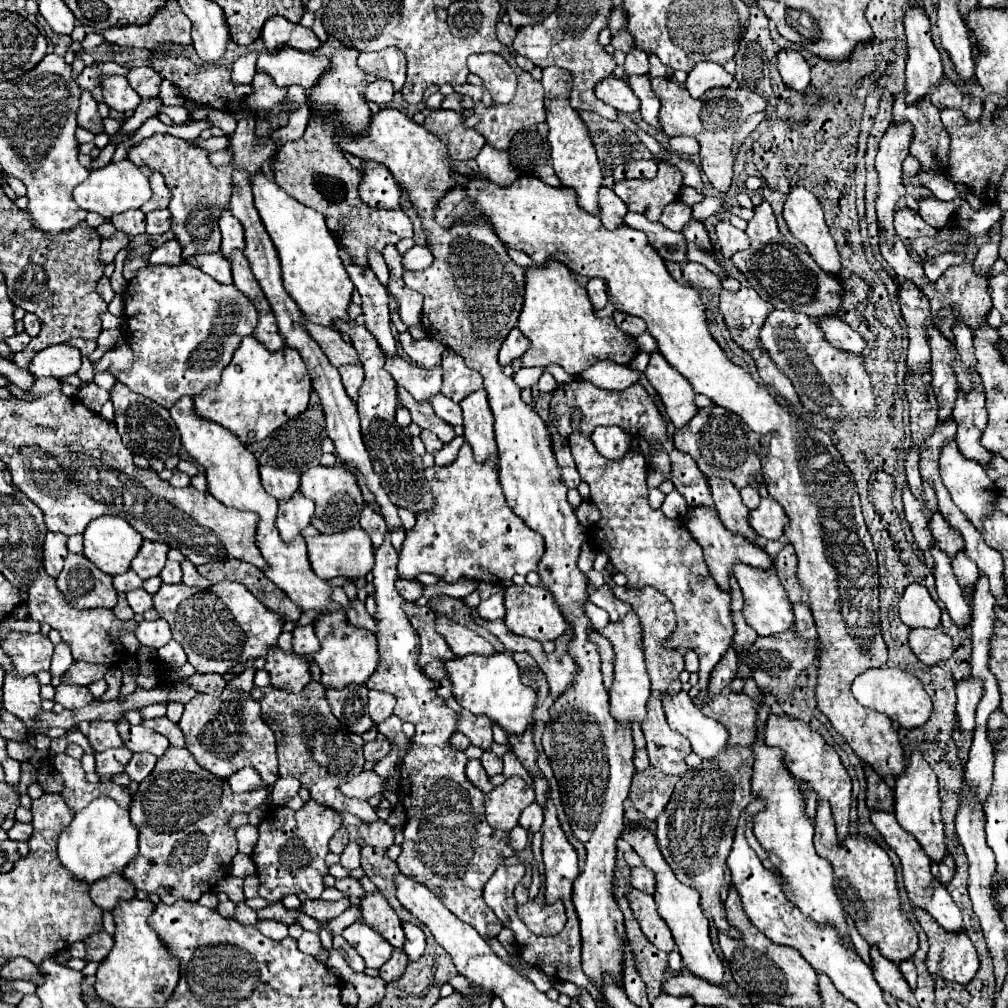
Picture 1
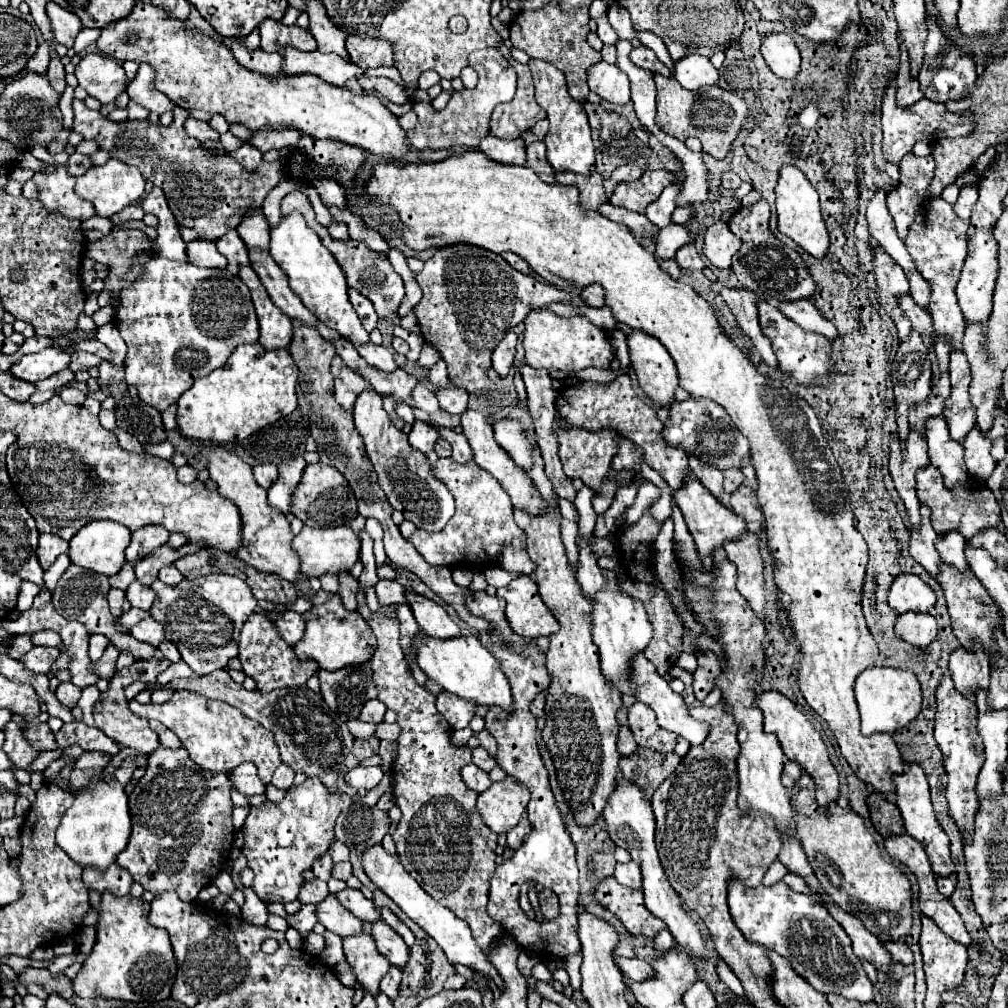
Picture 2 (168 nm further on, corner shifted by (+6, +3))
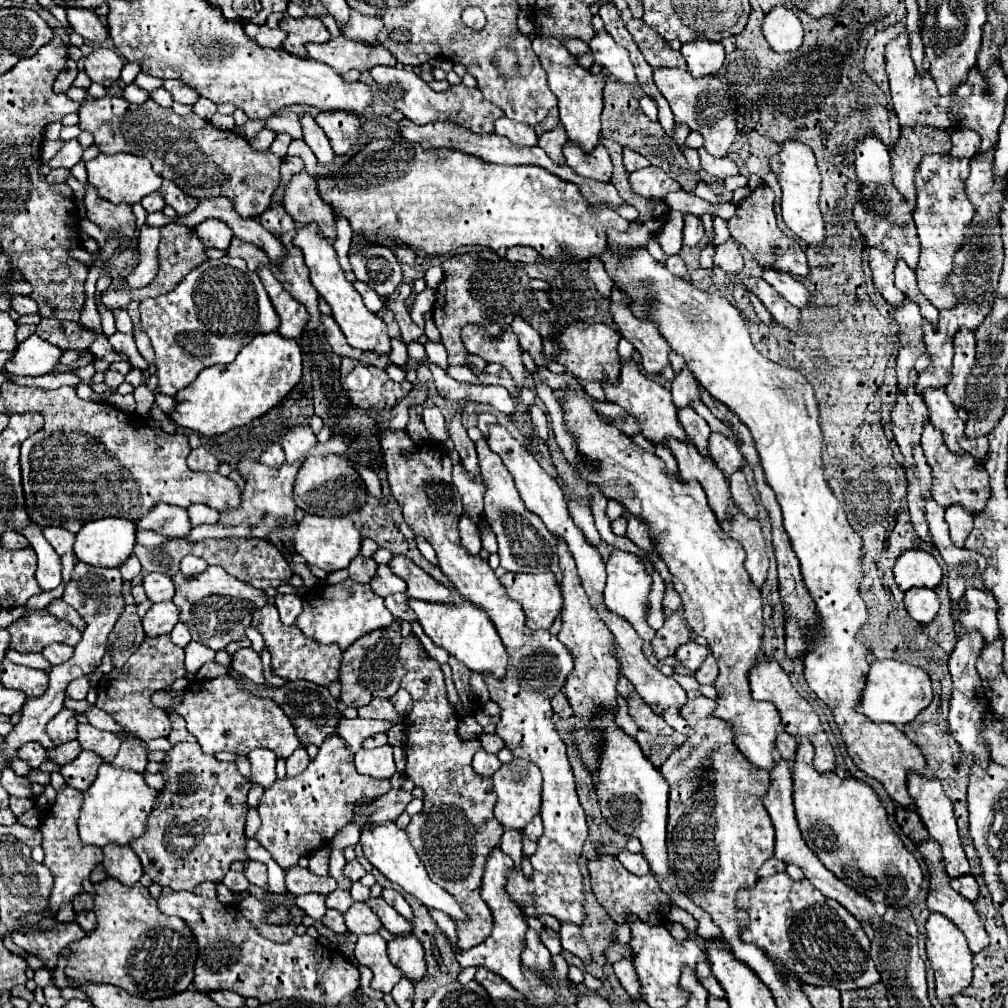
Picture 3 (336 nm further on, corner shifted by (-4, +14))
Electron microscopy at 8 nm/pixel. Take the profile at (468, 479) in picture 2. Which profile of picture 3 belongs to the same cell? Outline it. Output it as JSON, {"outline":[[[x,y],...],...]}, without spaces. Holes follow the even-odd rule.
{"outline":[[[457,464],[453,468],[453,484],[457,486],[457,492],[459,492],[461,500],[463,500],[465,514],[475,524],[479,524],[481,522],[481,514],[483,514],[483,494],[485,494],[485,486],[481,482],[481,476],[471,480],[465,474],[465,468],[461,464]]]}

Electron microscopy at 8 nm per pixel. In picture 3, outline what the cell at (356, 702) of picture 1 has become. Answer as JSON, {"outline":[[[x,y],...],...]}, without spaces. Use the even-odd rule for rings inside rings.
{"outline":[[[395,620],[387,628],[373,630],[365,636],[361,636],[353,646],[349,646],[343,652],[343,664],[341,664],[341,702],[345,706],[361,708],[369,704],[373,698],[391,698],[401,684],[401,678],[405,676],[405,668],[399,660],[399,646],[401,646],[401,624]]]}

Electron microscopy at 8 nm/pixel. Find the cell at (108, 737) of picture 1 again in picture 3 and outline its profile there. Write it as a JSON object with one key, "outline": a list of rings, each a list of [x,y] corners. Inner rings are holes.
{"outline":[[[79,724],[79,744],[83,750],[95,752],[103,762],[111,762],[117,756],[121,740],[115,734],[93,728],[91,724]]]}

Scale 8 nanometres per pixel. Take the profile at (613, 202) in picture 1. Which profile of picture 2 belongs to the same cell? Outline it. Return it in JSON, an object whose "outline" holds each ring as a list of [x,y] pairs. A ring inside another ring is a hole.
{"outline":[[[591,169],[591,175],[587,179],[575,173],[557,173],[555,177],[557,183],[579,187],[579,201],[585,211],[597,211],[603,203],[609,203],[603,187],[603,177],[595,169]]]}

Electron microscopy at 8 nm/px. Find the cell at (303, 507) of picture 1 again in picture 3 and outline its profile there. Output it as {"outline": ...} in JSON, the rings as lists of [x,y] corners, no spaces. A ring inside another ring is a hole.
{"outline":[[[303,424],[303,426],[289,428],[285,432],[281,444],[287,454],[287,462],[295,462],[295,460],[305,460],[307,450],[317,444],[317,438],[315,438],[313,430],[307,424]]]}

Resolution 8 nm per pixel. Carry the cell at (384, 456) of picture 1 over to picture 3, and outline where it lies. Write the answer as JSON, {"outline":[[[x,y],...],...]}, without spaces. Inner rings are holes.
{"outline":[[[405,432],[397,434],[381,434],[381,448],[385,458],[385,470],[389,488],[395,500],[401,506],[403,518],[409,528],[423,536],[437,552],[439,566],[453,582],[457,592],[485,608],[489,618],[493,620],[509,656],[507,672],[503,678],[495,678],[493,674],[483,674],[483,680],[489,688],[491,700],[501,706],[501,720],[497,722],[497,734],[503,738],[505,746],[513,752],[513,756],[535,762],[543,774],[543,836],[537,842],[537,852],[531,856],[533,878],[527,880],[521,870],[513,868],[509,872],[507,892],[517,904],[525,904],[525,912],[529,916],[551,914],[561,922],[573,922],[577,926],[583,924],[583,876],[579,872],[577,860],[581,856],[581,846],[587,838],[585,812],[579,804],[575,792],[575,780],[571,772],[571,764],[567,760],[565,742],[561,740],[555,724],[551,700],[531,686],[551,686],[551,696],[555,696],[569,672],[573,670],[573,658],[565,644],[557,640],[557,636],[547,630],[531,630],[525,624],[525,614],[517,602],[505,598],[505,588],[499,578],[481,556],[469,554],[461,546],[459,538],[459,518],[463,514],[463,504],[457,494],[457,488],[451,482],[451,460],[441,444],[429,444],[429,450],[423,452],[423,446],[417,446]]]}

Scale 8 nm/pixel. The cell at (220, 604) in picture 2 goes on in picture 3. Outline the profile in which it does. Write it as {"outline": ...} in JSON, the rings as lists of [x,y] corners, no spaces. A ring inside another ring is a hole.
{"outline":[[[209,566],[205,574],[199,576],[183,576],[177,572],[173,576],[175,582],[175,596],[173,602],[179,608],[179,620],[189,626],[193,640],[213,648],[221,650],[231,640],[239,640],[245,636],[245,628],[251,624],[251,616],[255,608],[265,606],[265,594],[253,586],[245,586],[245,582],[237,582],[233,576],[225,574],[225,570],[217,566]]]}

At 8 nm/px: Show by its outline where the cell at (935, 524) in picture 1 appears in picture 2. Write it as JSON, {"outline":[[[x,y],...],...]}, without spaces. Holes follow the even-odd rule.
{"outline":[[[929,465],[927,469],[921,469],[917,473],[917,497],[919,497],[921,505],[927,505],[931,509],[931,525],[939,535],[957,531],[965,539],[969,539],[969,537],[979,535],[983,529],[997,527],[1001,523],[999,503],[997,503],[995,495],[991,493],[991,489],[987,489],[985,481],[979,481],[979,479],[973,479],[969,483],[969,487],[959,485],[959,489],[955,489],[955,493],[951,493],[943,485],[943,479],[939,477],[939,473],[935,473],[935,469],[931,469],[931,465]]]}

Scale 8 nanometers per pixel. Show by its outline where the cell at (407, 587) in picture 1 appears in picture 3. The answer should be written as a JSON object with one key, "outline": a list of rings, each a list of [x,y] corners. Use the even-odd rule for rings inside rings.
{"outline":[[[379,566],[373,580],[369,582],[371,590],[377,594],[377,596],[389,596],[389,594],[395,594],[395,592],[405,592],[405,582],[401,578],[397,578],[389,566]]]}

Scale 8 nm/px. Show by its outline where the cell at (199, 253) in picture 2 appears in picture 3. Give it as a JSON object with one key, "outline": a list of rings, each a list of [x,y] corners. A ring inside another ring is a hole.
{"outline":[[[209,218],[209,220],[201,222],[195,228],[195,232],[201,238],[201,242],[205,242],[205,246],[219,248],[219,250],[227,250],[229,242],[233,238],[233,230],[229,226],[225,226],[225,222],[221,222],[217,218]]]}

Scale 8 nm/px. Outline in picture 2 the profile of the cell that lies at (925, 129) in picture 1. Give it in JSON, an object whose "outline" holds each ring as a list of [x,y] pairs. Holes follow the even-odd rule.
{"outline":[[[901,45],[901,65],[899,65],[899,73],[897,73],[895,83],[897,83],[897,105],[899,107],[911,107],[919,99],[923,99],[919,83],[911,81],[909,61],[907,61],[907,53],[905,53],[903,45]]]}

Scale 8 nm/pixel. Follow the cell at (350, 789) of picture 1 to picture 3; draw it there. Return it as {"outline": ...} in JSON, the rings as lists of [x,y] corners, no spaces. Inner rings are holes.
{"outline":[[[387,744],[375,750],[361,748],[355,754],[355,768],[359,774],[367,774],[373,778],[391,778],[397,772],[393,762],[393,748]]]}

